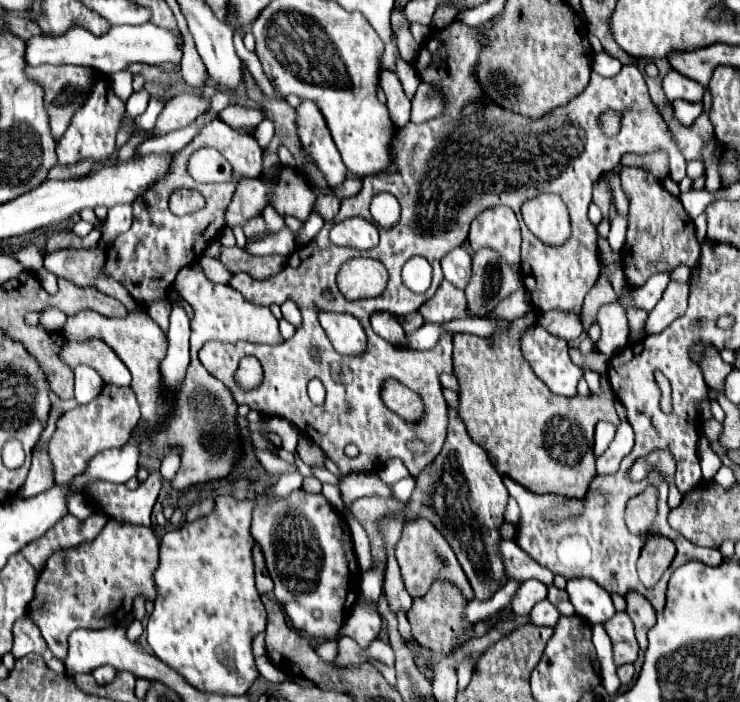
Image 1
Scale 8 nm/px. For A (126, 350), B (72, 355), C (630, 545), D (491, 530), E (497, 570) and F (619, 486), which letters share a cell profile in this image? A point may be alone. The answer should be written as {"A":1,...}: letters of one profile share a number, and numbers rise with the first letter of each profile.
{"A":1,"B":2,"C":3,"D":4,"E":4,"F":3}

